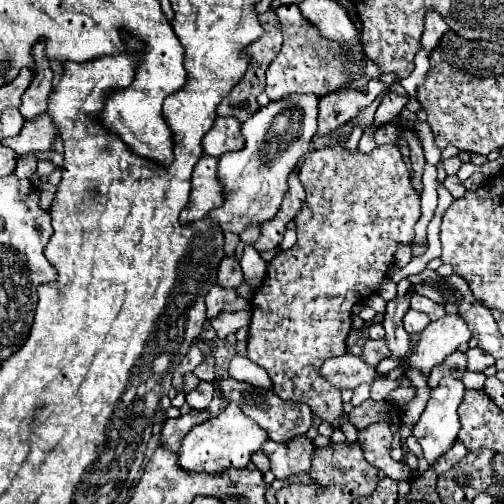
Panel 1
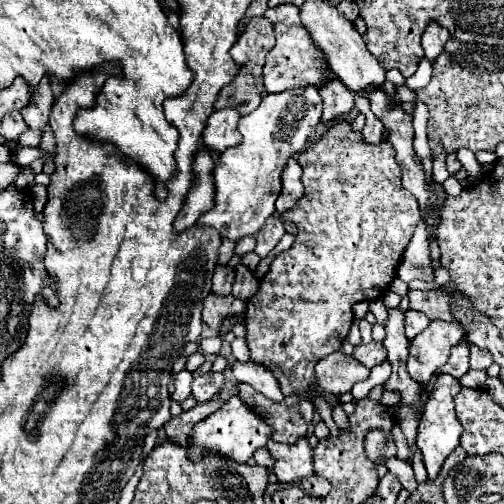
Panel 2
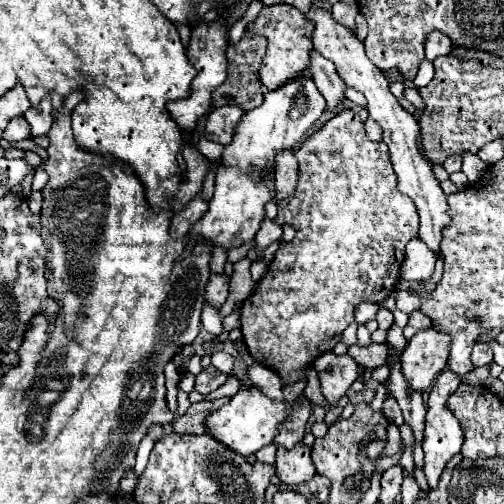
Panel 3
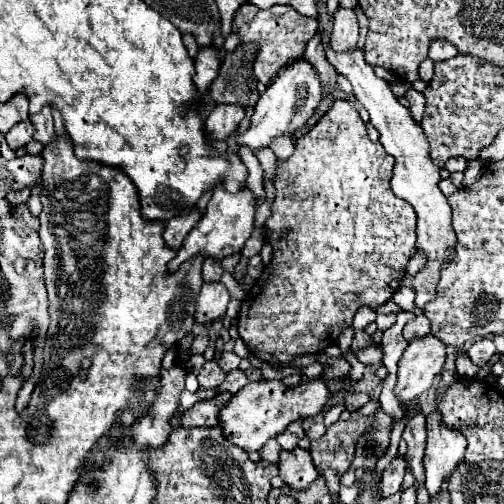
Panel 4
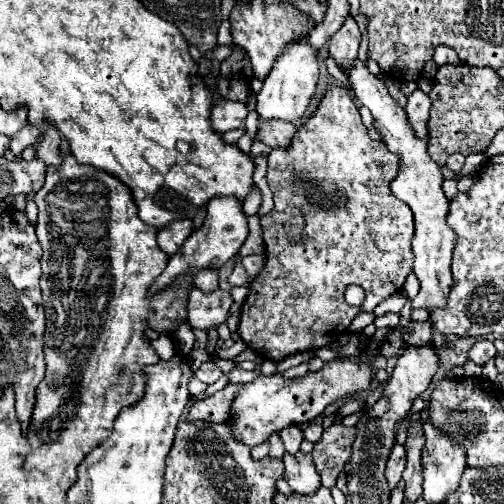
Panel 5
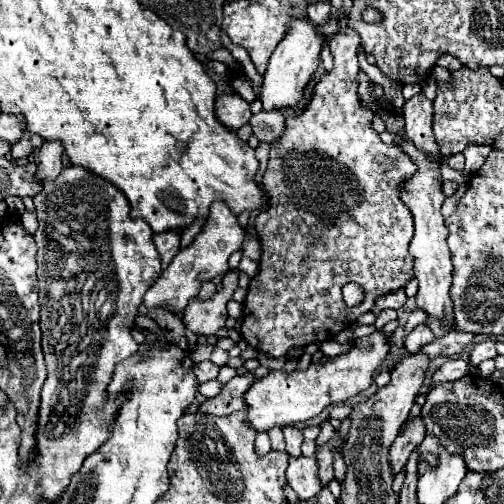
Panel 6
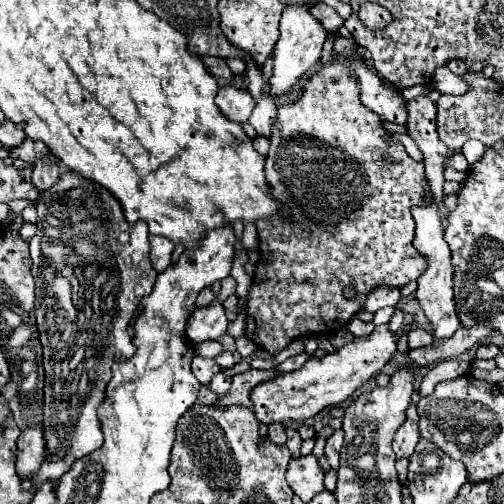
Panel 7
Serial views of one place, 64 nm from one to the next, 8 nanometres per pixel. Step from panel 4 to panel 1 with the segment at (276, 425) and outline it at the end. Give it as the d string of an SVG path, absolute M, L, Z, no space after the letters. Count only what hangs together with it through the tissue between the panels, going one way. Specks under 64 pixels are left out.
M228 404L224 412L216 418L206 420L204 424L198 424L184 436L182 446L178 450L178 464L186 472L206 472L206 474L220 474L228 468L246 468L250 462L250 456L260 450L260 446L266 442L266 432L248 416L242 414L238 404Z

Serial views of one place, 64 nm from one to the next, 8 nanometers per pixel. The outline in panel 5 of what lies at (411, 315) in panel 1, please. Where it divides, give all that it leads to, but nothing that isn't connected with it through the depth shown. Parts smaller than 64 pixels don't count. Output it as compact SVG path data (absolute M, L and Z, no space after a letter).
M408 322L404 326L404 340L408 346L424 346L432 342L432 326L430 322Z

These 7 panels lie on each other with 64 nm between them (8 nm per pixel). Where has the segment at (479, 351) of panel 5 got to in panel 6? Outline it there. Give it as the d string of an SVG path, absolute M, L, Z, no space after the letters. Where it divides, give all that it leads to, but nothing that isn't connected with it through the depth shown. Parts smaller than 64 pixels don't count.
M484 340L484 342L480 342L480 344L476 344L476 346L472 348L472 352L470 352L470 362L472 362L474 366L478 366L480 362L484 362L484 360L488 360L488 358L496 358L496 356L498 356L498 352L496 352L494 342L492 342L492 340Z

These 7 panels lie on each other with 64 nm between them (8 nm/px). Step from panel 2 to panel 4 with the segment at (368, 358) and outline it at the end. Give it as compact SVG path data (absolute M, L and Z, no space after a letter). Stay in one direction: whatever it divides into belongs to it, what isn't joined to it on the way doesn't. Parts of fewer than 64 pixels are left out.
M370 344L368 348L362 348L362 350L350 350L362 364L366 366L372 366L372 364L380 364L382 362L382 346L380 344Z

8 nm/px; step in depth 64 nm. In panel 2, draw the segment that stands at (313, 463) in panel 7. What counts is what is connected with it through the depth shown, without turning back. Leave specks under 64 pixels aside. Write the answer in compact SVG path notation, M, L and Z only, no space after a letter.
M300 438L296 444L278 444L270 440L266 448L274 458L272 472L280 482L294 482L314 474L312 446L308 444L308 438Z

